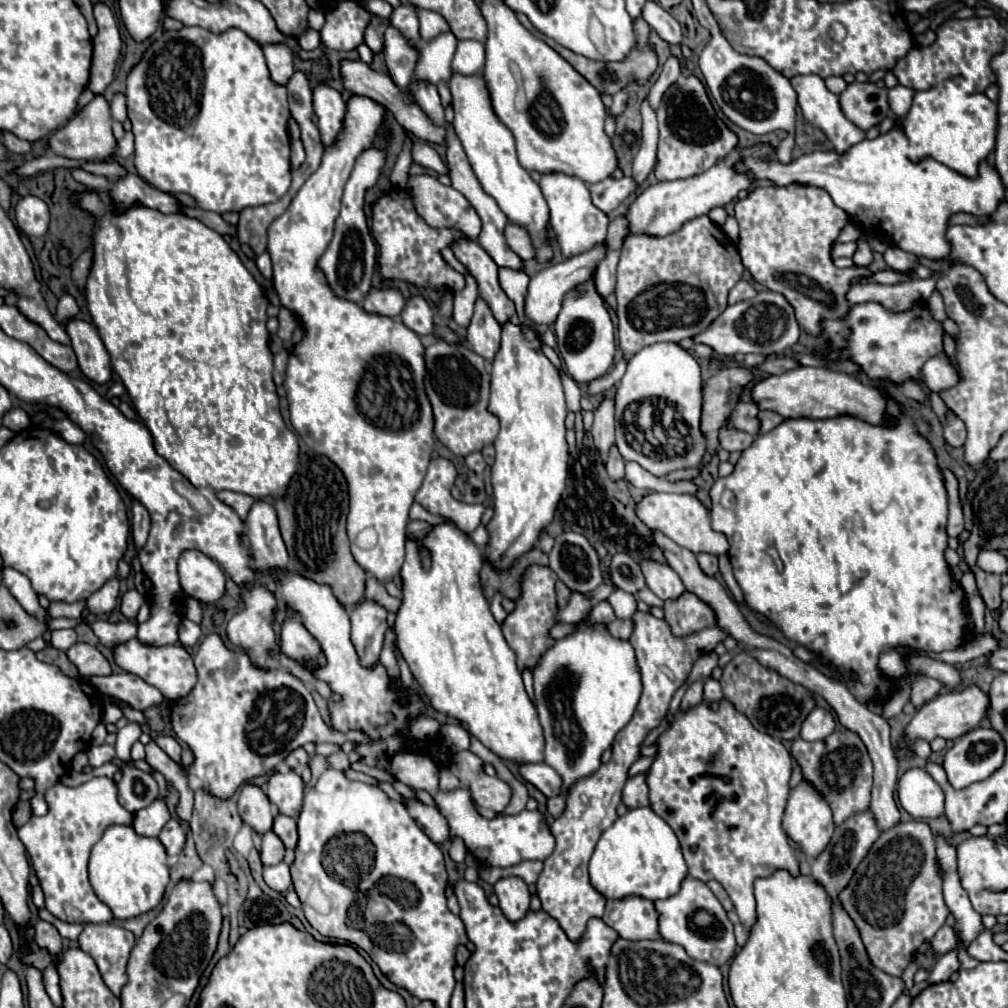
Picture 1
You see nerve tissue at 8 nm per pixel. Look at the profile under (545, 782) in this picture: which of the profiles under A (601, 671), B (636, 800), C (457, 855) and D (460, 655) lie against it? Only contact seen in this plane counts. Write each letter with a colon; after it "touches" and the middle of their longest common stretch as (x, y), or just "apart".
A: touches (552, 768)
B: apart
C: apart
D: touches (530, 763)

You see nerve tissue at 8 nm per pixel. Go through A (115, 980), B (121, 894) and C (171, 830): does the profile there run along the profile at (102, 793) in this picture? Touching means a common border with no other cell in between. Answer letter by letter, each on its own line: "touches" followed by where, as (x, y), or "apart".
A: touches (98, 923)
B: touches (87, 869)
C: apart

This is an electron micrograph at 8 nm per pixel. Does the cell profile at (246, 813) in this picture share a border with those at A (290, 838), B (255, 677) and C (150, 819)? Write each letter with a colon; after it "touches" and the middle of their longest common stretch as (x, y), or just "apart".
A: touches (273, 821)
B: touches (243, 785)
C: apart

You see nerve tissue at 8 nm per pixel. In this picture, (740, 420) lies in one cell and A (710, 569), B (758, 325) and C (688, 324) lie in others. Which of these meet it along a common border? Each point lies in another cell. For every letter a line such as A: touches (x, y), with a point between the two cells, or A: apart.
A: apart
B: apart
C: apart

